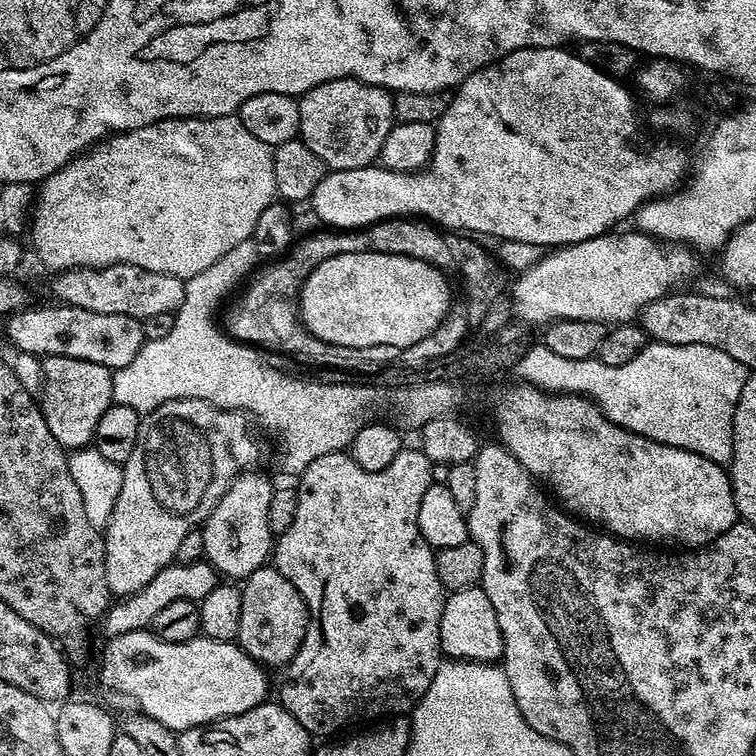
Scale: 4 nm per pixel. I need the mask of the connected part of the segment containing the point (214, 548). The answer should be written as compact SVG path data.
M260 470L241 472L228 487L226 494L222 494L218 506L214 506L214 510L204 521L203 559L207 560L221 577L240 582L245 576L254 574L254 570L269 563L274 552L274 534L268 525L273 491L274 484L271 484Z

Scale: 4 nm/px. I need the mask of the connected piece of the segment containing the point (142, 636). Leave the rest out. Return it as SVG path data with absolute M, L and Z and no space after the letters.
M151 630L113 636L107 641L104 661L100 664L100 680L108 688L129 696L143 715L154 718L177 734L201 724L213 724L228 716L237 716L254 706L265 703L268 696L268 676L265 665L259 664L246 654L239 643L230 640L215 640L198 635L190 642L175 644L156 637Z

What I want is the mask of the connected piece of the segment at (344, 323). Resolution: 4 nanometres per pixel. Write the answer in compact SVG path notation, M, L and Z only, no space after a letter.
M346 253L338 254L337 257L327 258L304 280L298 295L298 315L300 323L304 325L314 338L318 338L327 344L334 346L348 346L350 348L370 348L382 346L396 346L400 349L406 349L422 342L429 336L433 330L447 319L449 313L453 311L452 306L452 288L448 285L448 280L441 269L435 268L432 264L422 262L418 258L410 258L402 254L382 254L382 253Z

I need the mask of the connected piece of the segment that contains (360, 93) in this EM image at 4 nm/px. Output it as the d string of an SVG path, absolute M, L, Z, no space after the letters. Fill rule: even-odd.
M331 80L325 84L314 86L309 92L299 97L300 101L300 134L318 158L322 158L325 169L354 170L369 167L379 157L382 142L386 142L386 134L390 134L394 123L392 102L394 96L387 88L379 88L373 84L364 84L361 80Z

